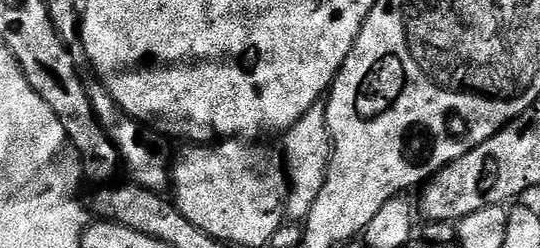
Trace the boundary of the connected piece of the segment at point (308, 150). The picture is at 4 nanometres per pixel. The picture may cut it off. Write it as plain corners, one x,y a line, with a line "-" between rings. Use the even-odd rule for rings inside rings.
325,103
314,104
312,110
308,110
308,114
300,118
300,122
286,129
281,140
280,151
286,161
286,174
290,182
290,193
286,196
285,215
289,219
291,216
292,219
302,222
312,210
321,188
324,187
324,178
330,165
332,145
326,121

